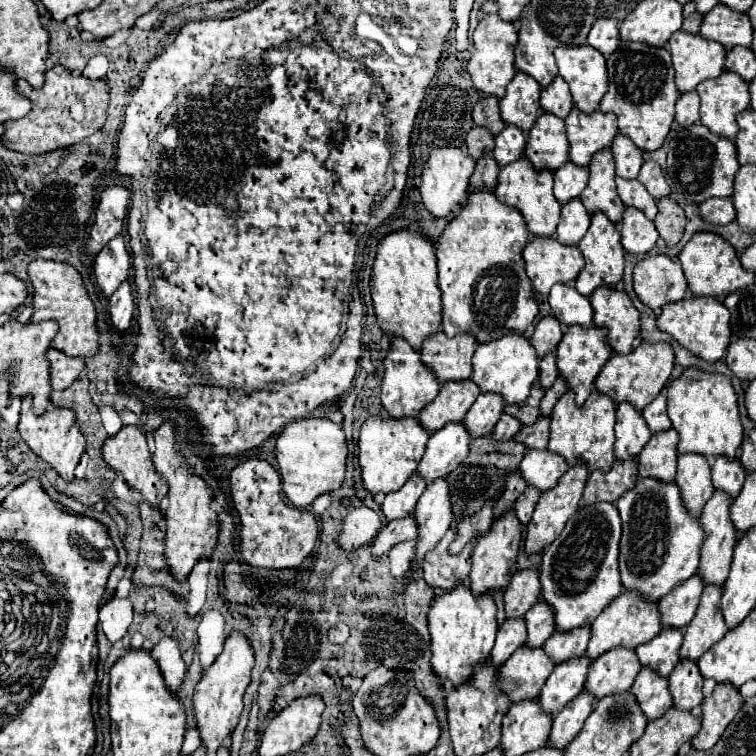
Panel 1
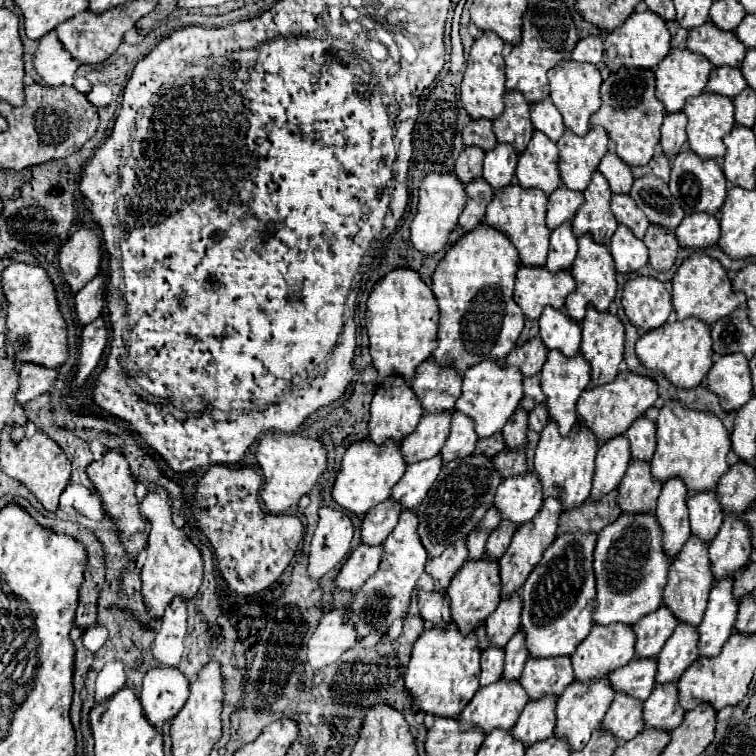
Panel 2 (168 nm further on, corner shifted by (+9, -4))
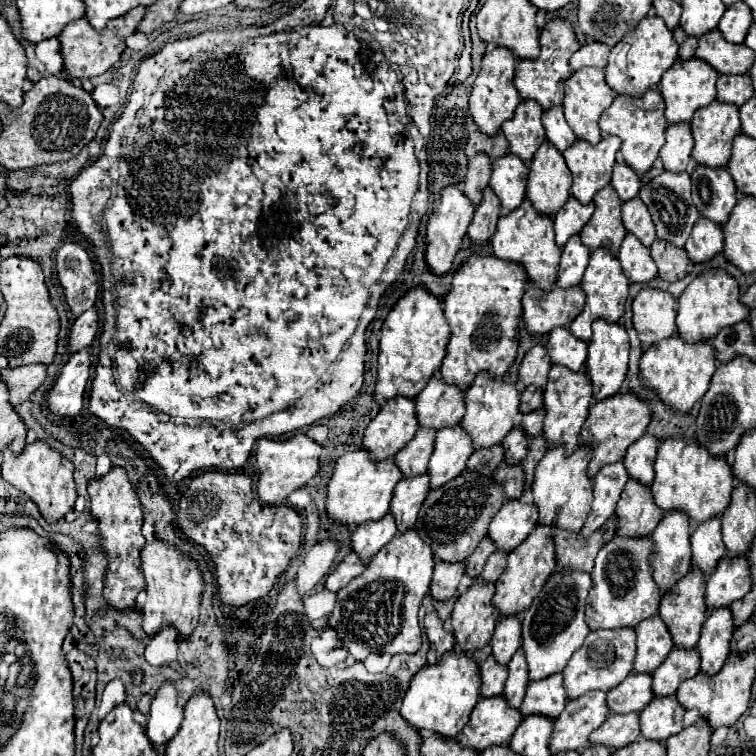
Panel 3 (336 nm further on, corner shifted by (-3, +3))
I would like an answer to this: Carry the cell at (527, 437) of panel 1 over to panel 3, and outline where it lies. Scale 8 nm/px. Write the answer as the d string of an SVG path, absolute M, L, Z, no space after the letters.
M502 461L496 471L494 471L494 479L498 483L504 485L504 491L508 497L512 499L520 499L524 495L524 487L526 487L526 479L524 479L524 469L522 465L506 465L506 461Z

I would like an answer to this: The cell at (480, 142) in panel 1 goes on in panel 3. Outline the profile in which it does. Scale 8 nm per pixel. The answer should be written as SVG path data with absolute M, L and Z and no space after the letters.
M476 153L476 157L468 161L468 173L464 177L464 193L472 199L474 205L480 203L482 191L484 187L488 187L490 181L490 173L492 173L492 159L486 153Z

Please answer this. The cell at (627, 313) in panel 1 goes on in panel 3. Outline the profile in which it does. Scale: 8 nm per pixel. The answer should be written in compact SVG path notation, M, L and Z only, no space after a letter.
M596 319L592 323L594 335L588 343L588 361L586 361L586 371L592 379L592 387L594 387L594 397L600 401L604 397L610 397L614 393L620 391L624 379L626 379L626 371L628 371L628 353L630 353L630 341L628 341L628 333L624 329L624 325L620 323L608 323L604 319Z

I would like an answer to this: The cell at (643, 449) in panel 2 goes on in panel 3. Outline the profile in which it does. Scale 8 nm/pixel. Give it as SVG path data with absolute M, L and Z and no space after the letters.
M644 435L636 443L630 445L624 457L624 465L628 475L642 481L644 485L652 485L654 481L654 459L658 451L658 439L654 435Z

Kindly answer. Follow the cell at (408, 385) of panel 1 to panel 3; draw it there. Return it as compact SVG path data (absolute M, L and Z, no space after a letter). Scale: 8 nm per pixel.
M394 397L388 399L380 413L370 421L364 431L364 447L376 461L396 455L412 437L420 425L416 425L414 399Z

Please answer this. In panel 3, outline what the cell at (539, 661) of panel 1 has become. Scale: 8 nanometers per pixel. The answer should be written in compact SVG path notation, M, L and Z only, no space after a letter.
M488 697L488 701L478 701L468 725L462 729L458 741L464 747L484 751L486 747L508 743L516 725L520 725L520 709L506 705L504 697Z

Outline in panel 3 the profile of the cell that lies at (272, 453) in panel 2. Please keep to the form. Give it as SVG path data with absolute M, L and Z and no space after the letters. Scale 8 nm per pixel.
M304 433L294 435L290 439L260 439L258 449L256 449L258 471L260 471L256 491L258 491L260 501L264 501L268 505L286 503L290 493L304 487L318 473L320 453L322 453L322 447L316 441L312 441L310 437L306 437Z

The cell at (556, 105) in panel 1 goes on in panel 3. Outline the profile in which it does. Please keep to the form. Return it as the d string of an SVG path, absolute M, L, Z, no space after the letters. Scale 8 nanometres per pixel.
M558 105L556 109L546 109L542 115L542 125L546 129L546 139L554 143L560 151L566 151L576 141L570 125L564 121L562 105Z

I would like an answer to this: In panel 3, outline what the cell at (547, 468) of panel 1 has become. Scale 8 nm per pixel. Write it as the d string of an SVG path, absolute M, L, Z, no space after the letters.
M504 501L496 517L488 527L488 535L498 549L512 551L520 545L538 525L538 509L534 503L522 501Z

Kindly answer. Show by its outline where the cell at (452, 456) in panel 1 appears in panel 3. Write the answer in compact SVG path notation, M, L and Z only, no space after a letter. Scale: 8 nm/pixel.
M428 473L420 475L420 477L408 477L408 479L400 479L400 483L394 489L394 497L390 503L390 511L396 517L396 525L398 531L406 531L410 529L416 519L418 519L418 511L424 503L424 497L428 495L430 487L428 487Z

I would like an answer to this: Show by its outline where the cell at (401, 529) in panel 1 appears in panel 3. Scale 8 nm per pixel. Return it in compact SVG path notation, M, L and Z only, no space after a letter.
M348 553L344 557L344 561L336 567L336 571L332 571L326 579L326 589L330 591L340 591L344 585L348 585L352 579L356 579L360 573L364 573L364 569L368 567L368 563L360 561L360 557L356 557L356 553Z

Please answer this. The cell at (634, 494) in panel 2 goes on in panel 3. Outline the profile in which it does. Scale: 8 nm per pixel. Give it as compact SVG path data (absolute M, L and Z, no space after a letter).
M630 477L618 501L616 517L618 517L616 535L644 537L656 529L656 525L662 519L662 513L660 509L656 509L656 501L652 501L650 487L644 489L644 485L632 481Z

